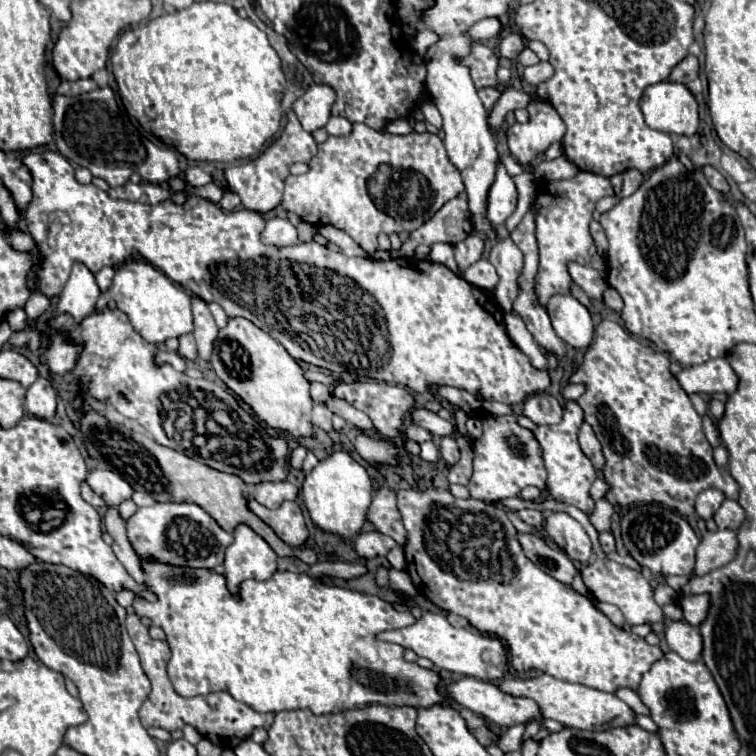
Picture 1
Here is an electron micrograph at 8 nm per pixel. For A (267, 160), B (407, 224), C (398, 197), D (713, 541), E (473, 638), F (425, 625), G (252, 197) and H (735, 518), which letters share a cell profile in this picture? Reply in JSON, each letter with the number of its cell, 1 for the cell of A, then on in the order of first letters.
{"A":1,"B":2,"C":2,"D":3,"E":4,"F":4,"G":1,"H":5}

